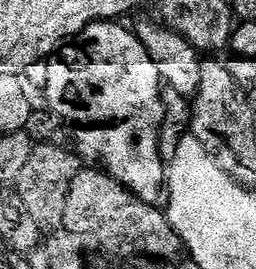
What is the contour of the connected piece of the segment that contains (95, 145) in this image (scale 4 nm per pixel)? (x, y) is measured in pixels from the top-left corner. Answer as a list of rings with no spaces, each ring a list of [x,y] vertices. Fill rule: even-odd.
[[[120,22],[92,24],[48,60],[50,112],[53,117],[61,116],[66,123],[72,124],[75,147],[85,157],[97,156],[99,167],[122,187],[129,188],[144,204],[160,208],[166,200],[166,160],[160,154],[160,120],[164,117],[162,81],[158,66],[136,37],[135,31],[128,29],[127,32],[122,25]]]

